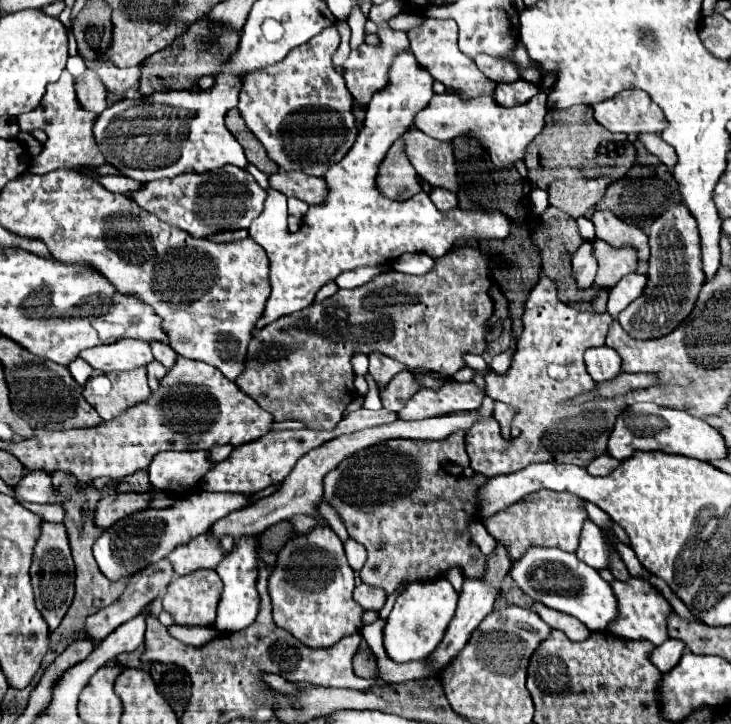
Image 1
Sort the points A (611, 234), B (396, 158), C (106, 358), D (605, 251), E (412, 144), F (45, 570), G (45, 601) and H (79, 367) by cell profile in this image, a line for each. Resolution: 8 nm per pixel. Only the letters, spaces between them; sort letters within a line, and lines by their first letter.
A
B
C
D
E
F G
H

